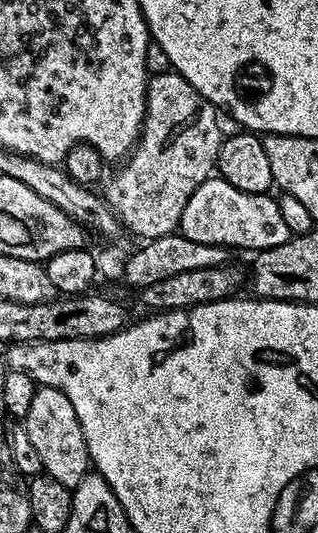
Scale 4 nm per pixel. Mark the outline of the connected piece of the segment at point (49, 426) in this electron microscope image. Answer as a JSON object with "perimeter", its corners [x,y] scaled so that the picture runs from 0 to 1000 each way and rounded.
{"perimeter":[[[123,724],[113,743],[101,743],[101,758],[82,775],[75,797],[116,854],[126,856],[142,889],[164,893],[164,901],[189,901],[189,908],[230,916],[248,912],[274,889],[286,887],[277,833],[264,826],[239,765],[226,765],[226,750],[214,750],[201,735]]]}

